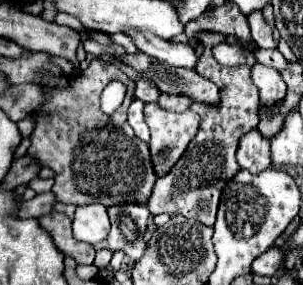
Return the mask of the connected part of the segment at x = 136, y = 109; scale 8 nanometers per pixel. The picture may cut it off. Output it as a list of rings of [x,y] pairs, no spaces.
[[[133,99],[133,103],[129,105],[129,111],[127,111],[127,121],[141,141],[149,141],[149,127],[143,119],[143,105],[145,105],[143,101]]]

